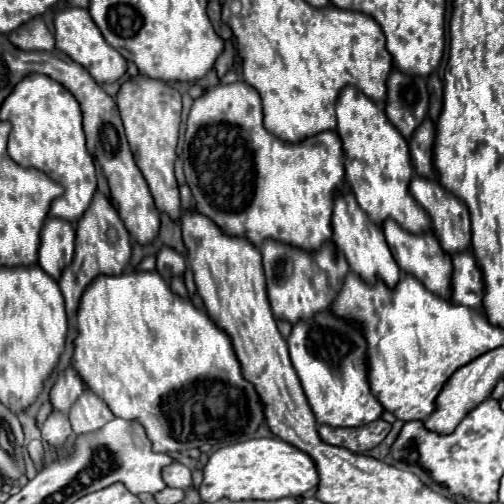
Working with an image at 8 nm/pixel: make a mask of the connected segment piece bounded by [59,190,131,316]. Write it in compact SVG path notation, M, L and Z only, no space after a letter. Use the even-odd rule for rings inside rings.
M97 190L93 200L91 200L91 206L87 208L87 212L77 222L73 262L63 270L63 274L59 278L59 288L61 288L63 296L65 296L67 316L75 316L79 298L81 298L83 290L91 284L93 278L97 278L99 274L121 274L129 264L129 256L131 256L131 238L129 238L119 214L117 214L117 210L109 202L109 198L105 198ZM109 228L115 228L119 232L119 238L113 244L107 240L107 234L105 234Z

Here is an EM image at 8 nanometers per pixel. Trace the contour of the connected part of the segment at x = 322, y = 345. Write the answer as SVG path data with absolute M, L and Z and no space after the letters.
M319 312L311 320L295 324L287 344L293 368L297 370L317 424L349 428L369 424L381 416L383 406L371 394L367 382L367 342L355 324L347 324L331 312Z

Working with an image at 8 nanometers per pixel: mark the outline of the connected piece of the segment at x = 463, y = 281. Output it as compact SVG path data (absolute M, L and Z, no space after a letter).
M469 250L451 254L453 274L451 274L451 302L467 304L469 308L481 308L483 282L475 258Z

